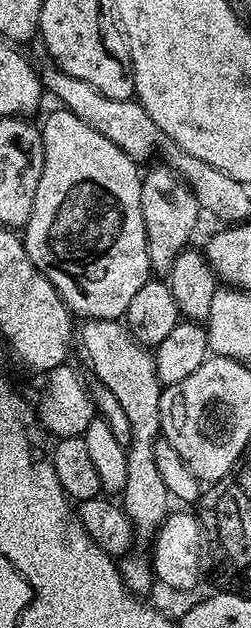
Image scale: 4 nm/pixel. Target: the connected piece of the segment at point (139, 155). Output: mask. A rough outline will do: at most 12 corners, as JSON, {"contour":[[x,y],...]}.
{"contour":[[55,66],[38,75],[86,126],[130,159],[162,140],[139,100],[106,98]]}

